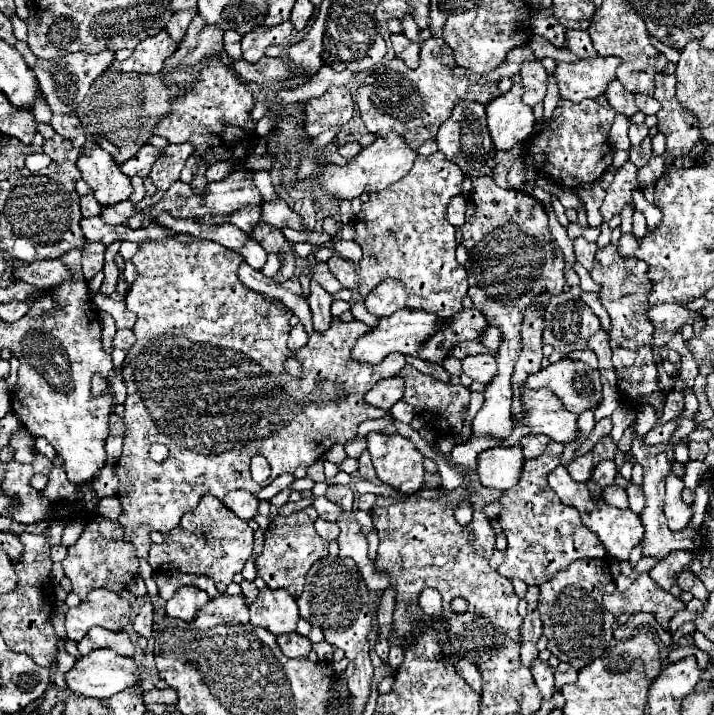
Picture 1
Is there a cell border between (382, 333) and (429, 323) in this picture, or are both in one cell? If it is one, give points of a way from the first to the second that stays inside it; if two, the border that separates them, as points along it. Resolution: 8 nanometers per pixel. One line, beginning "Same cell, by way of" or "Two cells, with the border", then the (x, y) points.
Same cell, by way of (405, 332)

